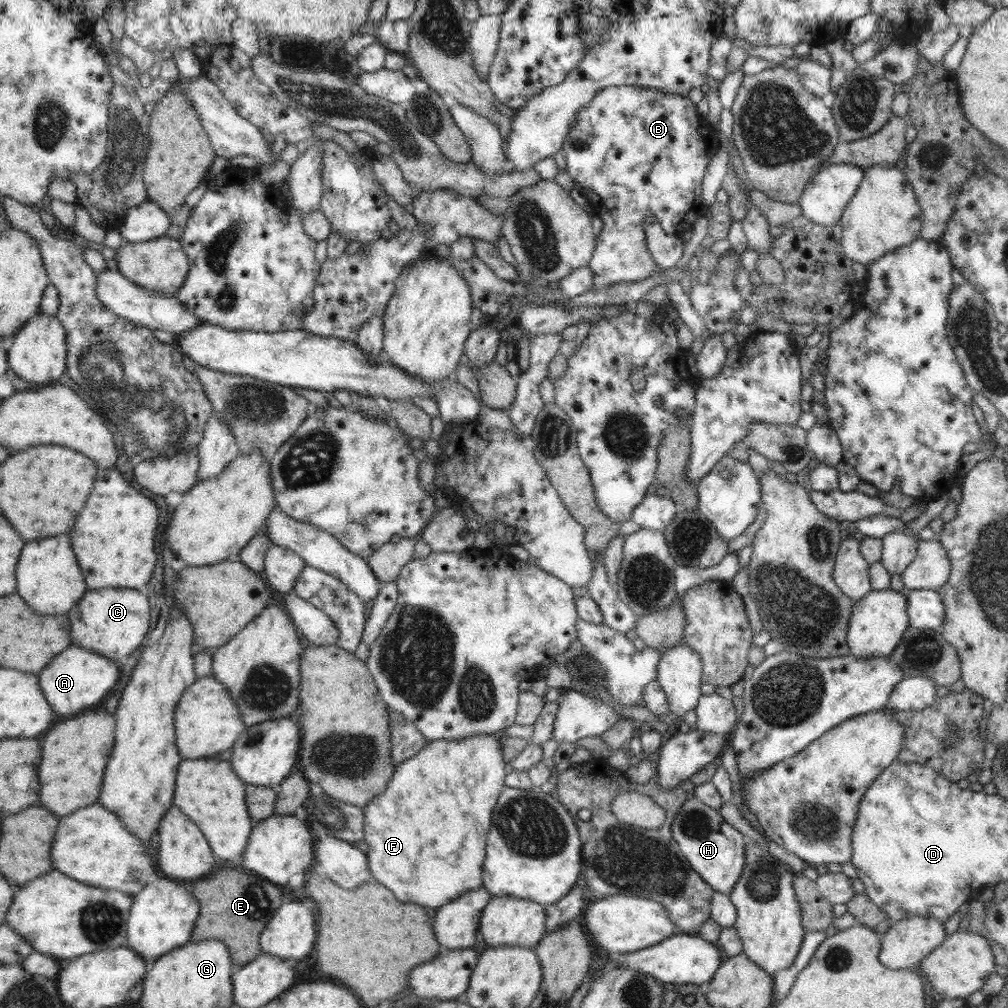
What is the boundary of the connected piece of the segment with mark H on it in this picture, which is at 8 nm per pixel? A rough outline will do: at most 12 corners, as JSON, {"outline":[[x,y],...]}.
{"outline":[[688,797],[671,824],[683,856],[715,891],[745,869],[746,837]]}

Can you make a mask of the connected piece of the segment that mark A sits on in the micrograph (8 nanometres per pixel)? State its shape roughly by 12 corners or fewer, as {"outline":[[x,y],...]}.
{"outline":[[70,645],[38,674],[58,716],[93,709],[120,665]]}

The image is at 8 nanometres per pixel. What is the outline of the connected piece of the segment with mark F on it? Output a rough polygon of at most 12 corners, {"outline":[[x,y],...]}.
{"outline":[[430,740],[362,808],[375,882],[436,908],[483,886],[507,773]]}

